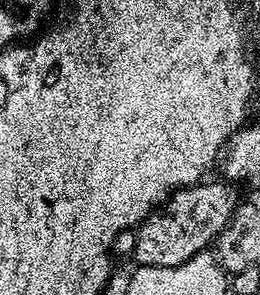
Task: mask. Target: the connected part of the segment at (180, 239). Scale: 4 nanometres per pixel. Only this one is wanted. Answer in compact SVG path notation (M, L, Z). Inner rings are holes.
M201 181L190 187L181 187L160 204L158 210L139 224L140 240L136 243L136 263L149 267L169 267L189 261L195 254L209 250L226 229L230 217L242 202L237 188L227 181Z

